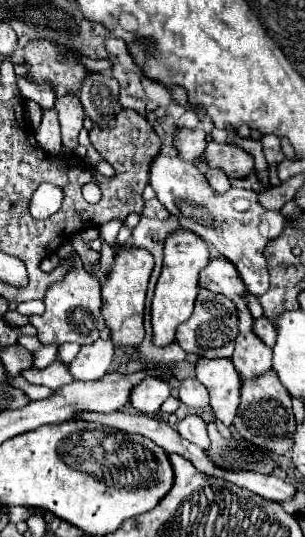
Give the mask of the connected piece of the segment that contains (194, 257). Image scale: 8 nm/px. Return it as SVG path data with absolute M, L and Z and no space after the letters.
M178 228L170 238L166 238L164 246L164 266L156 284L154 300L152 300L152 328L154 328L154 344L168 346L174 342L174 334L178 324L186 322L192 314L194 300L198 294L198 272L210 262L208 244L198 238L194 232Z

